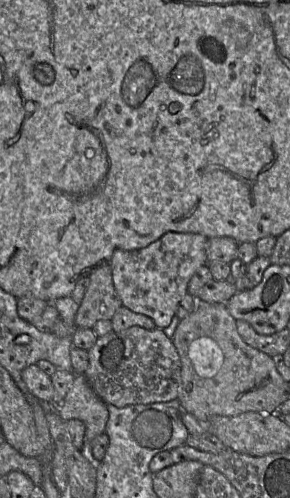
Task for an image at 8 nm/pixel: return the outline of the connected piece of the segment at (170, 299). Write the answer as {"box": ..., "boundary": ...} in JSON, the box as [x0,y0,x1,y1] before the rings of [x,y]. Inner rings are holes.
{"box":[109,231,207,328],"boundary":[[[171,231],[142,249],[116,249],[109,265],[122,305],[135,313],[150,317],[157,328],[169,326],[180,301],[188,293],[191,277],[198,268],[207,265],[207,240],[201,234]]]}

